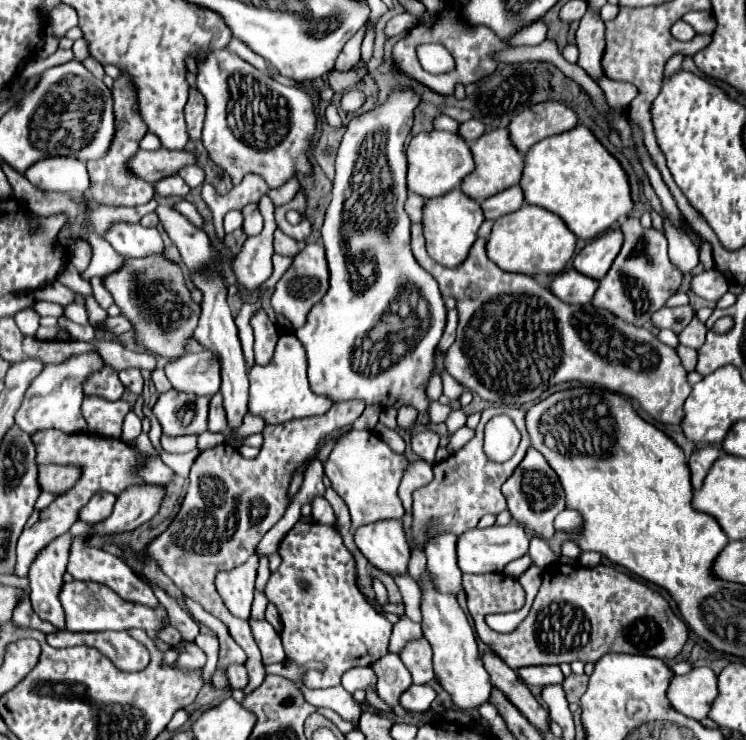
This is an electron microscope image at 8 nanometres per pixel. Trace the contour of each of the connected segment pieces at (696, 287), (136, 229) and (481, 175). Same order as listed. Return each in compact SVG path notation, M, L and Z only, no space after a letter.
M706 270L692 278L690 290L696 296L716 304L728 292L728 280L724 280L724 276L720 276L718 270Z
M112 222L104 238L112 244L112 248L118 254L124 254L130 258L144 258L148 254L164 252L164 244L162 244L158 230L146 228L142 224Z
M496 128L486 132L482 138L478 138L476 142L470 144L470 150L474 154L474 162L476 168L474 172L462 182L462 192L474 200L486 200L514 184L520 182L522 178L522 170L524 170L524 160L520 156L520 152L516 150L516 146L510 140L508 128Z

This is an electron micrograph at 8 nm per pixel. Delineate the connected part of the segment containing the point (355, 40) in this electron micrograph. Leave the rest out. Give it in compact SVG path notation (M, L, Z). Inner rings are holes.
M366 24L344 44L344 48L342 48L342 52L340 52L338 60L336 60L334 70L346 72L346 70L352 70L354 64L358 64L358 60L360 60L360 42L364 38L364 32L366 32Z

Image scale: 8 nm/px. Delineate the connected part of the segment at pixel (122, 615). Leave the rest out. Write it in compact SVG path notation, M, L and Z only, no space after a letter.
M66 582L60 592L60 602L66 612L66 626L72 632L102 632L102 630L130 630L142 628L152 640L158 638L158 630L168 626L168 616L162 604L156 608L138 602L122 600L114 590L100 582Z

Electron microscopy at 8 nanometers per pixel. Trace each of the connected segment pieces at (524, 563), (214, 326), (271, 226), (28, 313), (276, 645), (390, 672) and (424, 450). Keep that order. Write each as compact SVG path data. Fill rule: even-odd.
M528 554L510 562L504 568L504 574L507 576L518 578L522 573L524 573L532 565L532 560Z
M212 272L206 274L192 274L194 284L198 290L202 290L204 300L202 300L202 316L198 322L198 328L194 330L194 340L198 340L202 346L206 346L210 352L214 352L222 364L222 396L224 396L224 410L228 418L228 428L236 430L248 412L248 372L246 372L246 362L242 356L240 340L238 340L238 328L234 324L234 318L230 314L230 308L226 304L226 286L222 278L218 278Z
M268 196L260 198L260 214L264 216L264 230L246 240L240 254L234 260L234 274L238 284L246 286L248 290L258 288L264 284L272 274L272 232L276 230L274 222L274 204Z
M28 306L28 308L20 310L20 312L14 316L14 320L16 320L16 324L18 324L18 328L20 328L22 334L34 336L36 330L38 330L38 320L40 320L40 316L34 312L32 306Z
M266 620L254 622L252 633L260 652L262 652L262 664L264 666L274 664L274 662L282 662L286 658L280 634L272 628L272 624L268 624Z
M386 654L384 658L380 658L380 662L372 664L372 670L378 676L376 694L382 702L390 706L396 722L413 722L414 720L398 702L400 694L404 694L404 690L408 690L412 684L410 672L402 664L402 660L396 654Z
M420 432L420 434L412 436L412 450L426 462L434 464L434 454L438 450L438 442L440 442L440 438L436 432Z

